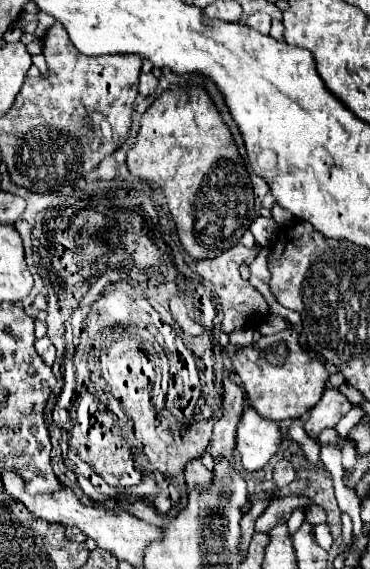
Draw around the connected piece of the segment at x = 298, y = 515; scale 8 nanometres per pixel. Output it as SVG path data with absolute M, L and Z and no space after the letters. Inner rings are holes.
M296 508L291 516L289 517L287 524L288 524L288 531L291 535L293 535L301 526L303 521L305 520L305 511L303 508Z

